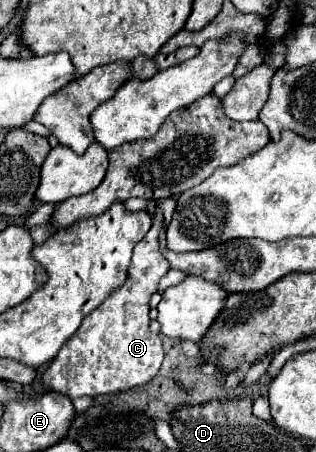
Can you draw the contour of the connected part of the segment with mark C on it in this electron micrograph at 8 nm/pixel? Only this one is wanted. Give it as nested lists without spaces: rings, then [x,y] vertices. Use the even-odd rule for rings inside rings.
[[[157,204],[153,226],[145,238],[133,248],[133,260],[127,280],[119,290],[105,298],[99,310],[93,310],[83,318],[71,342],[63,344],[63,350],[53,358],[49,368],[41,376],[41,384],[51,390],[69,396],[71,400],[81,396],[103,396],[131,390],[147,384],[163,362],[161,338],[149,330],[149,298],[157,292],[159,280],[169,272],[169,262],[159,250],[159,230],[163,226],[163,212]]]

